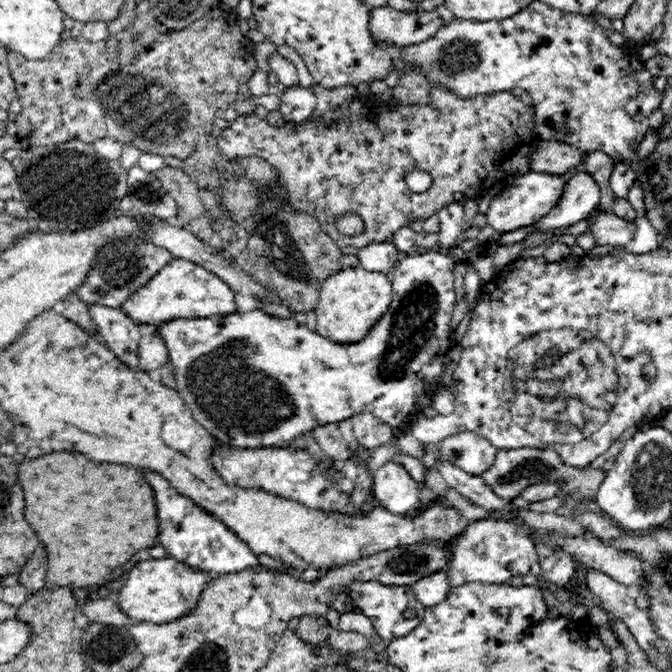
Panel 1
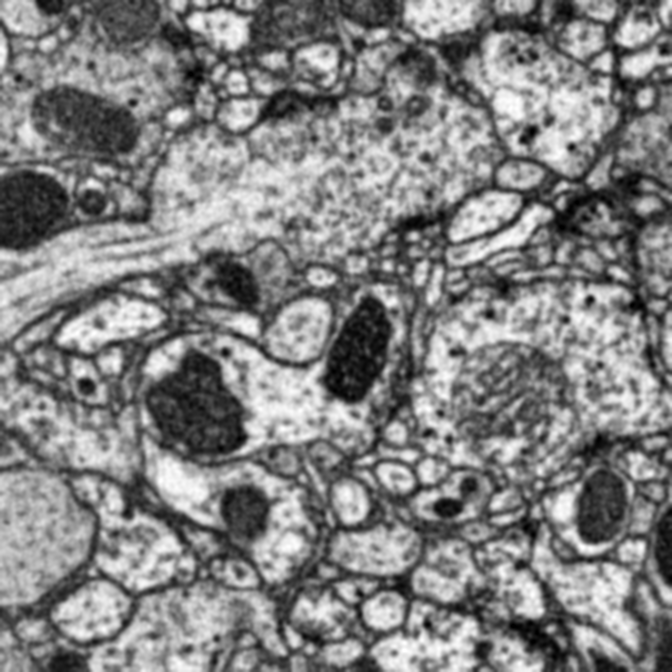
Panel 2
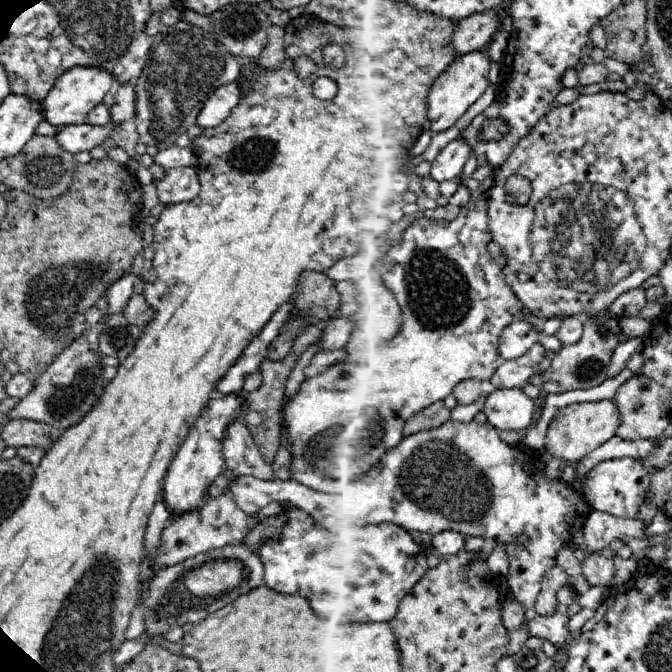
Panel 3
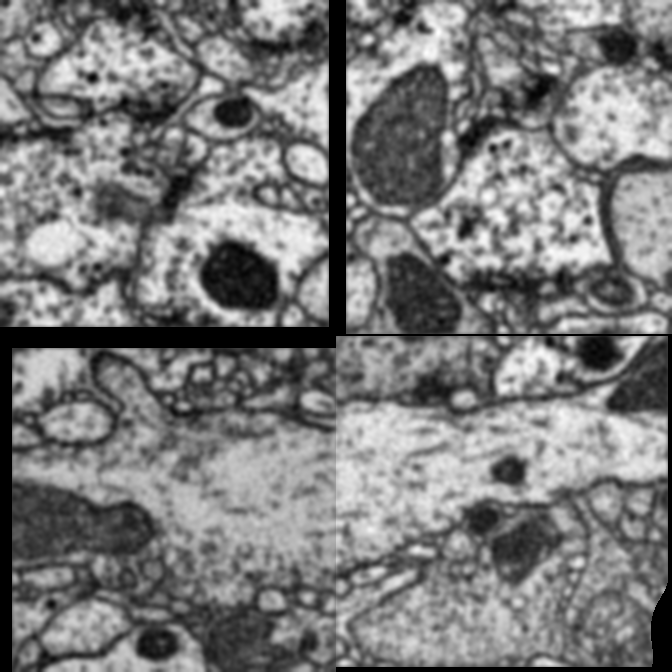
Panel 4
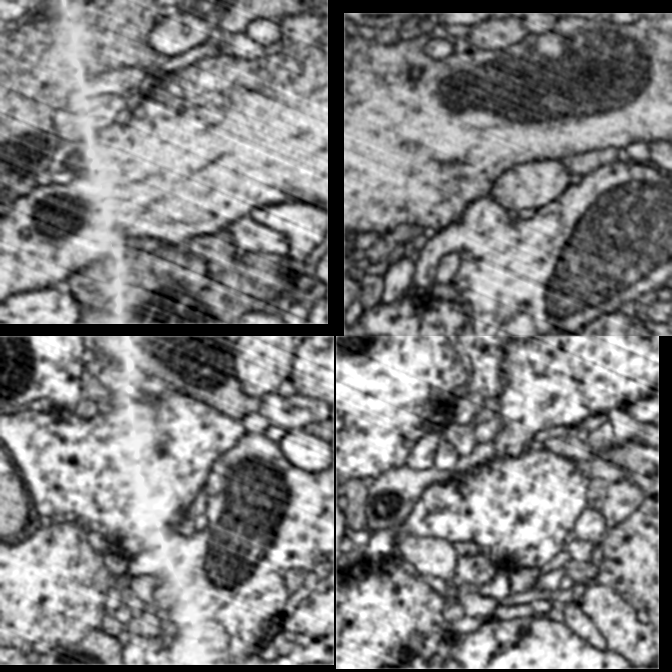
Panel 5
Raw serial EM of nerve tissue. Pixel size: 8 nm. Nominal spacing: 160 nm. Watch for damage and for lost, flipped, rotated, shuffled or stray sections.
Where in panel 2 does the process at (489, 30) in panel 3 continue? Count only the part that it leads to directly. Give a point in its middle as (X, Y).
(516, 174)

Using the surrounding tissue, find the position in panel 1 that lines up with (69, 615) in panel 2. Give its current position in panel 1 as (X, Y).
(117, 594)

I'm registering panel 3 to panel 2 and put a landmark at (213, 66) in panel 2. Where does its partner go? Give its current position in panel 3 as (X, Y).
(146, 159)

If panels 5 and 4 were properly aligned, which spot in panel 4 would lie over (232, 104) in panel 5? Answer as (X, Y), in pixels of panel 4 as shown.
(329, 543)

